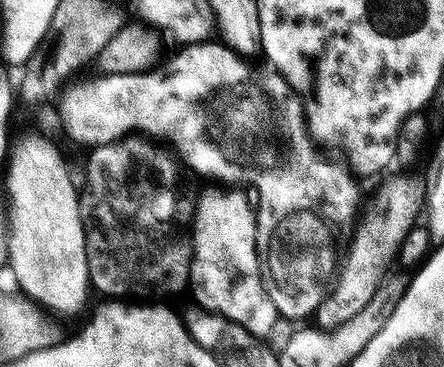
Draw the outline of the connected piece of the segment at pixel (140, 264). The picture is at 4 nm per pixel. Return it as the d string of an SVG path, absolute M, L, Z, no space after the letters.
M129 134L119 140L109 144L97 144L91 149L88 156L88 166L86 173L88 175L88 184L86 191L82 196L80 206L80 217L84 220L84 241L86 242L86 254L88 255L88 282L93 289L96 288L101 292L104 298L131 298L136 302L168 302L171 296L180 296L190 288L191 281L191 262L193 257L193 241L183 236L182 233L176 232L172 225L172 219L176 216L176 204L172 201L172 187L176 184L176 164L177 161L167 156L160 148L151 148L148 144L143 144L139 140L139 135Z

